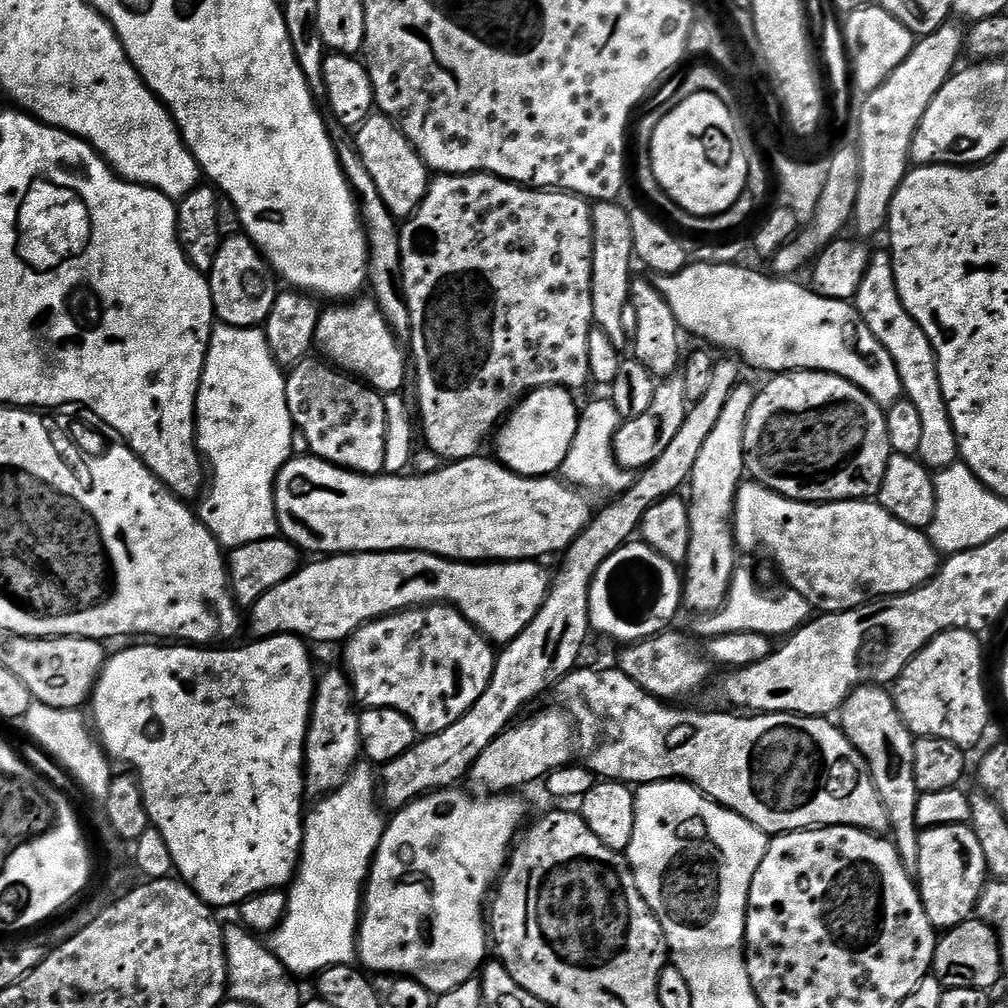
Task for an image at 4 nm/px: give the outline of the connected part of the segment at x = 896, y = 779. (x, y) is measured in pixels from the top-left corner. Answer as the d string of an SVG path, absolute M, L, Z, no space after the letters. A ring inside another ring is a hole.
M875 684L853 688L838 713L838 720L844 733L848 735L848 741L859 750L868 764L874 786L886 806L890 839L898 850L900 861L905 868L915 869L922 831L921 825L916 825L916 799L918 799L914 782L916 740L898 714L893 693L887 687Z

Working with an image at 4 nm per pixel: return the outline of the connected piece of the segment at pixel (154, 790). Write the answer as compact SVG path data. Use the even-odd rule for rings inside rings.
M281 634L279 636L265 636L256 638L251 641L253 644L248 644L245 648L228 648L232 646L165 646L160 642L136 642L133 648L124 648L121 652L116 652L107 657L104 661L104 668L100 671L100 676L96 679L96 685L92 690L90 697L90 712L91 719L96 719L94 722L94 732L98 737L104 751L113 761L121 760L124 764L129 764L133 768L135 779L140 786L140 793L144 799L144 805L148 811L148 818L151 827L157 828L162 834L162 838L166 838L166 846L170 846L170 858L172 859L173 869L178 873L179 879L187 883L188 887L204 901L205 904L213 909L228 908L239 906L244 901L250 899L251 896L256 896L260 892L274 892L283 889L285 886L291 885L296 869L300 862L300 848L304 845L304 821L306 807L304 808L304 800L306 801L306 777L304 775L304 743L308 737L308 720L312 717L312 702L314 693L318 683L317 677L312 677L312 656L308 653L309 645L301 640L299 636L291 634Z

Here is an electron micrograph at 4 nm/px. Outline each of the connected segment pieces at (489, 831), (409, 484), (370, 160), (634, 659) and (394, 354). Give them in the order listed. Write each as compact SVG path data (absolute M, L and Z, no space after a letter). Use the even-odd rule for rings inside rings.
M437 788L427 796L412 800L393 815L396 816L393 820L387 821L364 884L356 938L359 963L369 973L410 974L411 979L419 980L433 994L462 986L485 963L484 955L490 952L486 901L510 859L510 849L524 820L524 804L518 795L488 794L480 798L484 800L471 800L461 788Z
M311 454L297 455L286 462L276 479L276 523L278 532L283 539L295 544L297 548L316 554L343 554L346 552L429 552L435 556L444 556L447 560L463 560L465 562L515 562L517 560L539 561L540 556L552 556L567 550L578 539L583 530L592 521L594 508L588 505L583 491L569 486L560 478L541 478L538 476L519 476L504 467L499 460L477 454L445 463L444 468L437 472L428 472L425 476L408 476L409 474L381 474L378 476L363 476L360 472L351 472L348 468L340 468L325 460L319 460Z
M373 114L355 129L354 139L366 170L370 170L370 178L374 178L374 186L378 186L378 194L382 194L382 202L386 202L386 206L397 218L411 216L428 192L430 169L417 154L404 131L390 117Z
M676 631L660 632L657 636L636 643L629 643L619 649L621 652L618 667L620 671L626 674L626 678L638 682L638 686L642 686L642 690L646 690L651 696L659 696L665 702L675 701L675 696L688 696L691 692L698 691L707 682L708 675L711 674L713 668L709 657L701 649L700 653L682 633Z
M356 298L351 302L337 303L335 306L325 307L320 313L320 321L316 327L316 343L317 349L321 348L325 352L323 355L335 367L341 370L347 370L357 380L364 381L370 388L376 389L381 394L396 394L401 390L404 384L404 352L401 341L396 339L396 335L392 332L391 326L386 322L386 318L380 312L375 299Z

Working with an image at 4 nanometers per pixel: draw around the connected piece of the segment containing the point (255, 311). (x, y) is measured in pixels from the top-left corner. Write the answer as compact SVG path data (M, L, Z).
M239 234L220 241L220 249L214 258L214 266L208 276L212 288L212 301L219 323L239 328L259 328L267 320L278 295L277 281L259 248Z

